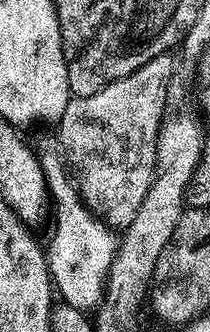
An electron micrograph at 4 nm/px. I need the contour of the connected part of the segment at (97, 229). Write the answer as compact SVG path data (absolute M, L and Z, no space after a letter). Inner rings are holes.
M48 165L46 169L48 187L51 200L56 203L56 230L52 233L52 238L46 241L46 256L48 259L48 271L52 275L52 284L58 290L67 304L75 309L80 308L80 301L92 301L96 293L105 296L105 284L108 273L111 271L112 261L116 257L118 237L112 233L113 230L99 216L94 215L93 210L82 200L77 186L68 182L68 177L56 165Z

